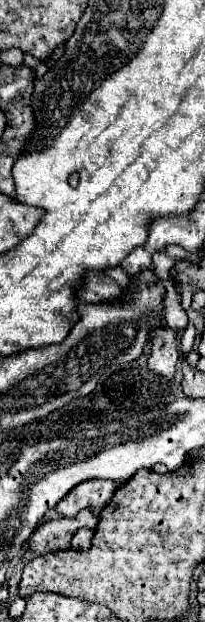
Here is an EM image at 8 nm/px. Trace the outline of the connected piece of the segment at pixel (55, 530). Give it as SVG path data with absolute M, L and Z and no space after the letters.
M87 508L77 514L77 518L57 518L41 524L35 532L33 538L29 538L27 548L35 554L47 554L47 552L57 552L57 550L69 550L71 536L77 528L97 526L97 516L93 516Z

